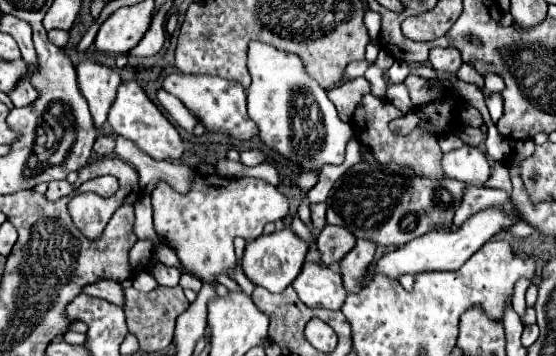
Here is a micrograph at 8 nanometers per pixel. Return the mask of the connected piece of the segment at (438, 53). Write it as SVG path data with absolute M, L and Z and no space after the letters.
M432 48L430 62L432 62L432 68L436 68L436 70L458 72L458 68L462 64L462 54L458 54L458 50L454 50L454 48Z

